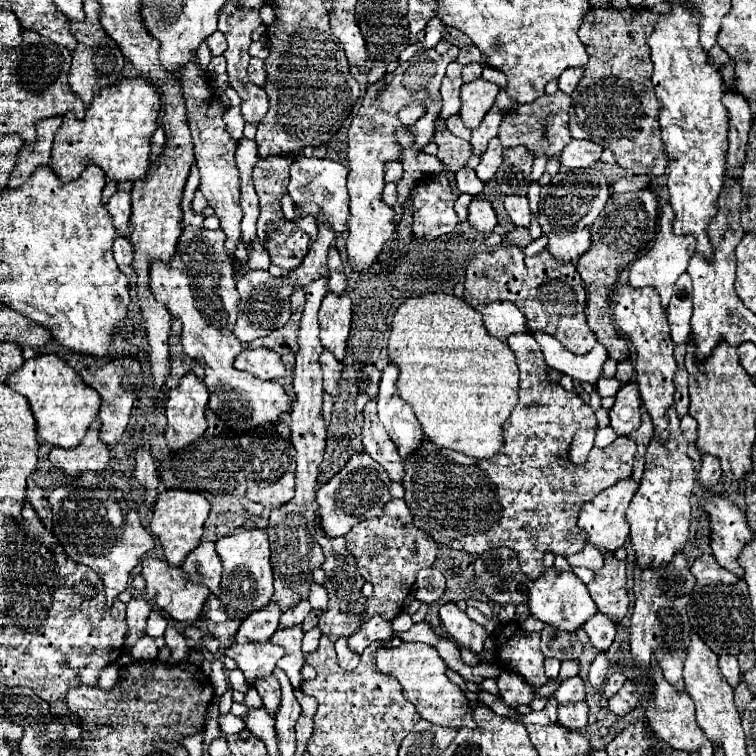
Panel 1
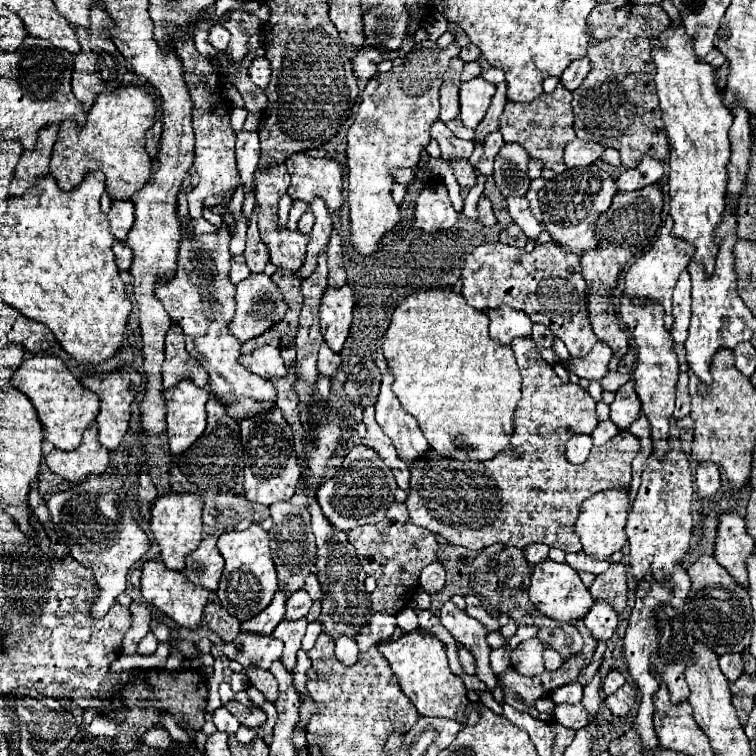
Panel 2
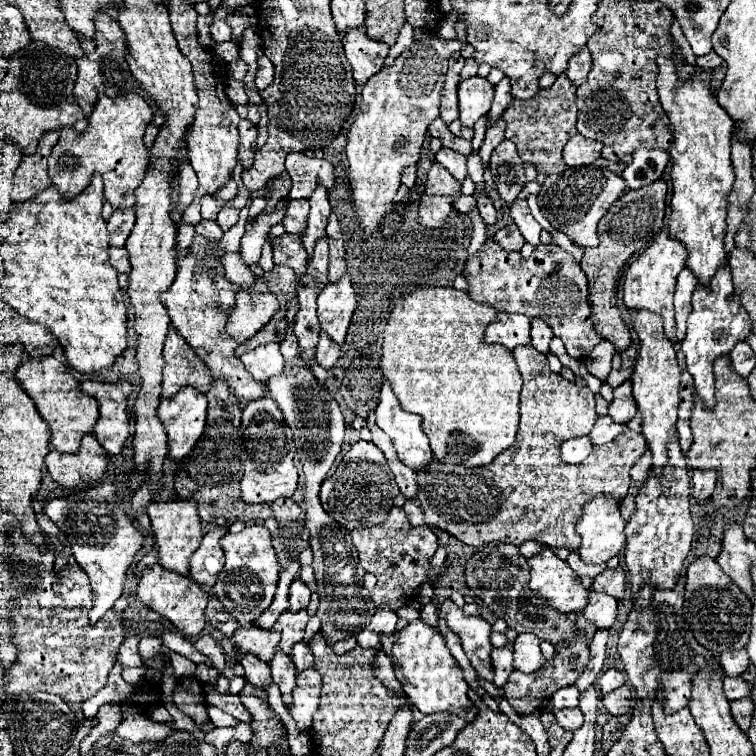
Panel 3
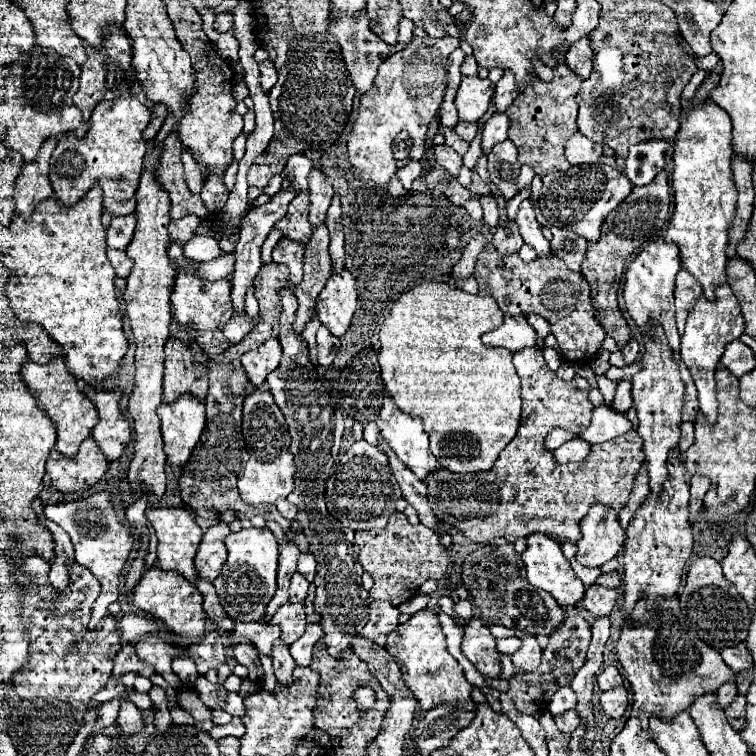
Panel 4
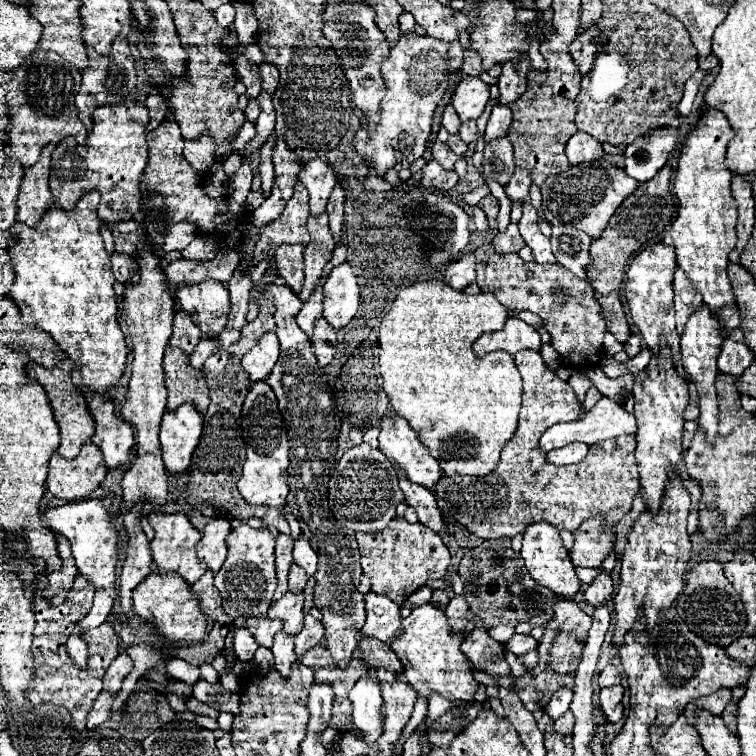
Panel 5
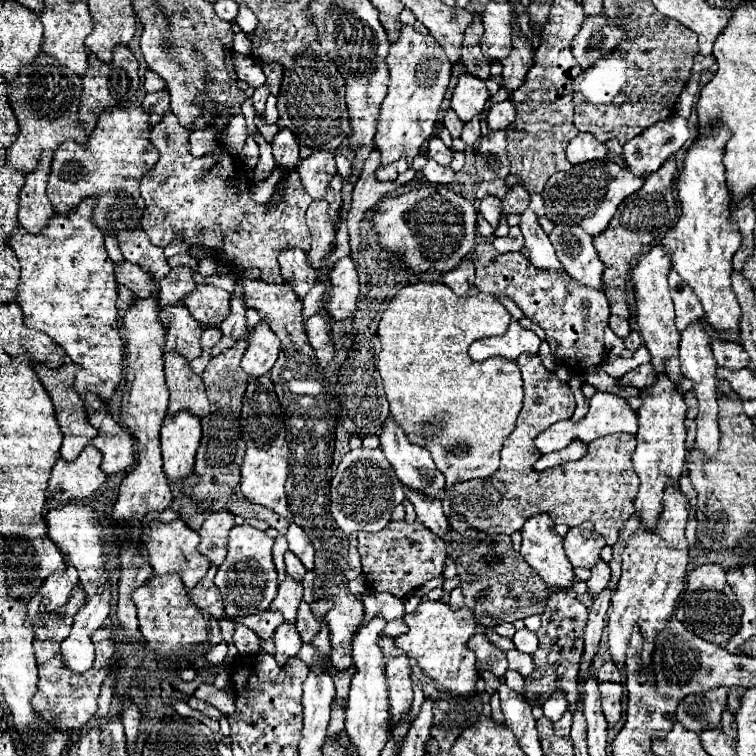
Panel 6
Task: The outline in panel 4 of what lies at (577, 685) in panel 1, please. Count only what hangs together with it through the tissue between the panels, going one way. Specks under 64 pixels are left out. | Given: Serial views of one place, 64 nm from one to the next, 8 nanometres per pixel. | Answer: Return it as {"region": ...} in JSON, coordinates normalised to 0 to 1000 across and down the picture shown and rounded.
{"region":[[[746,907],[746,910],[741,910],[741,913],[730,921],[730,926],[728,926],[728,931],[725,931],[725,939],[730,942],[730,947],[738,947],[741,942],[757,939],[759,934],[762,934],[762,918],[757,915],[754,907]]]}

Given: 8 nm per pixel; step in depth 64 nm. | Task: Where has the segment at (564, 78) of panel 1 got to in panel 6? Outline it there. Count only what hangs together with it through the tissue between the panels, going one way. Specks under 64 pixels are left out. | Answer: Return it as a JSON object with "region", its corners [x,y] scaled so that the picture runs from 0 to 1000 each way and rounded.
{"region":[[[780,21],[772,26],[765,48],[757,53],[757,71],[770,93],[778,93],[791,74],[807,74],[828,42],[810,32],[802,21]]]}

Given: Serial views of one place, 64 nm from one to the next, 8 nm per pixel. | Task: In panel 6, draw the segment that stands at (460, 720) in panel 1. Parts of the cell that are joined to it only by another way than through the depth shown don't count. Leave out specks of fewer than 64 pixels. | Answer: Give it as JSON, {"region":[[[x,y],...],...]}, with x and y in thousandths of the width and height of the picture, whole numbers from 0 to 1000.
{"region":[[[558,794],[548,810],[534,815],[534,825],[540,825],[540,836],[534,841],[526,841],[521,852],[542,873],[545,902],[571,899],[582,915],[593,915],[598,921],[616,921],[630,913],[630,870],[624,868],[624,860],[616,857],[619,844],[630,836],[624,807],[611,804],[606,810],[598,810],[587,796]]]}

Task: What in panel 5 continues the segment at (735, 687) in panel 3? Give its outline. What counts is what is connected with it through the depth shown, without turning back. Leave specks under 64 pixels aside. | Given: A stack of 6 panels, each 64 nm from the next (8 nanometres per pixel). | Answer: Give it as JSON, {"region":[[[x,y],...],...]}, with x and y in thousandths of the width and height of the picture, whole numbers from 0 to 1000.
{"region":[[[955,910],[955,913],[944,915],[942,921],[931,921],[931,923],[926,923],[926,926],[918,926],[915,931],[910,931],[910,937],[905,939],[905,944],[910,947],[910,955],[918,958],[918,942],[921,942],[923,934],[931,934],[931,937],[937,937],[942,944],[950,947],[950,944],[958,942],[958,937],[963,934],[966,926],[968,926],[968,913]]]}

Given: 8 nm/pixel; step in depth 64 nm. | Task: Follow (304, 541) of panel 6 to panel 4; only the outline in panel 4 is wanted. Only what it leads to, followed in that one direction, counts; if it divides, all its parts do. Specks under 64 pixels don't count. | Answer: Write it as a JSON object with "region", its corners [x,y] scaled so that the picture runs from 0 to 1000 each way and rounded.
{"region":[[[397,733],[394,741],[394,757],[413,772],[415,770],[415,757],[418,757],[418,743],[413,733]]]}

